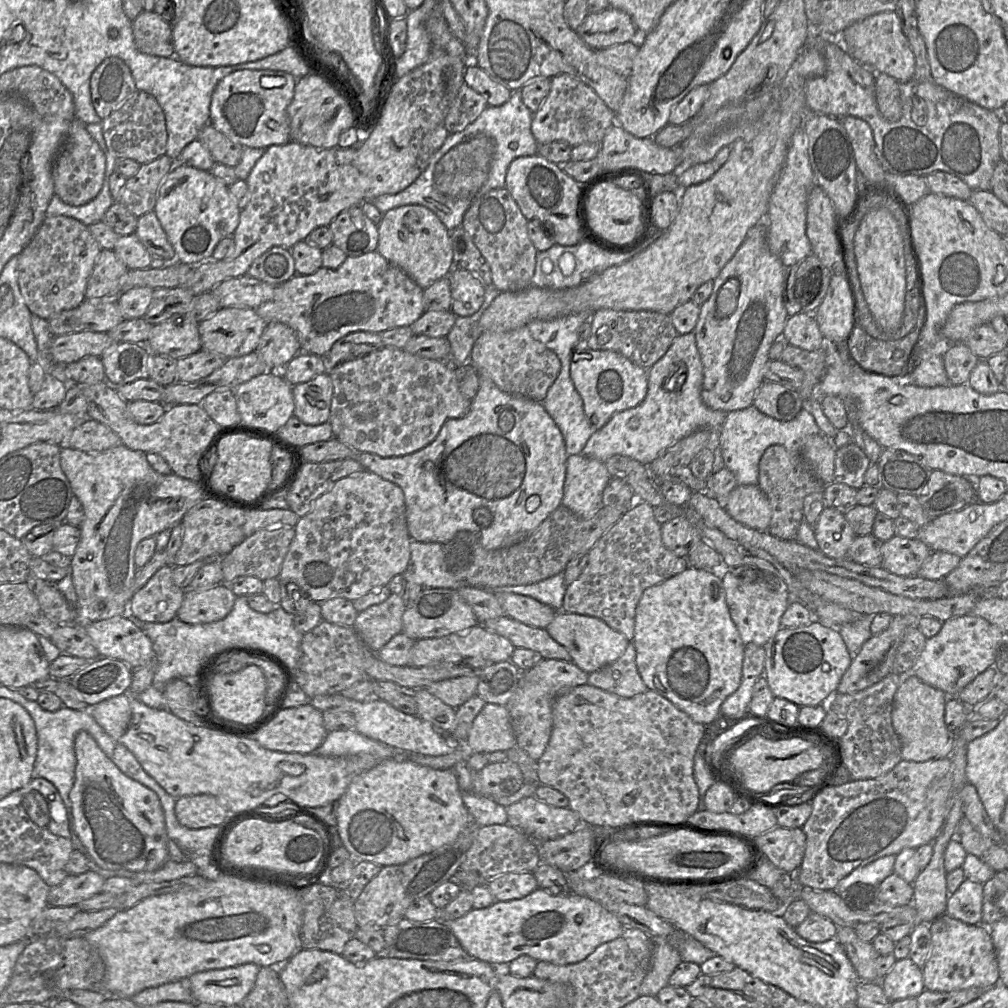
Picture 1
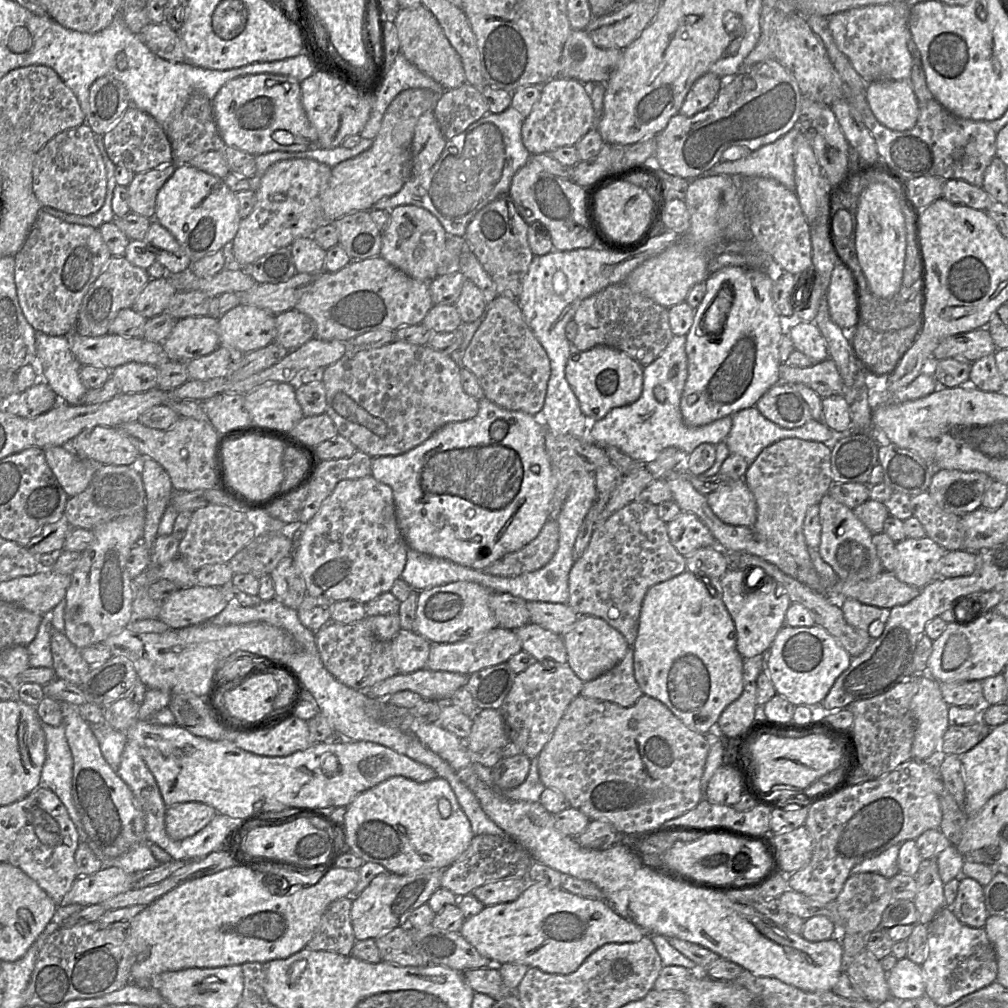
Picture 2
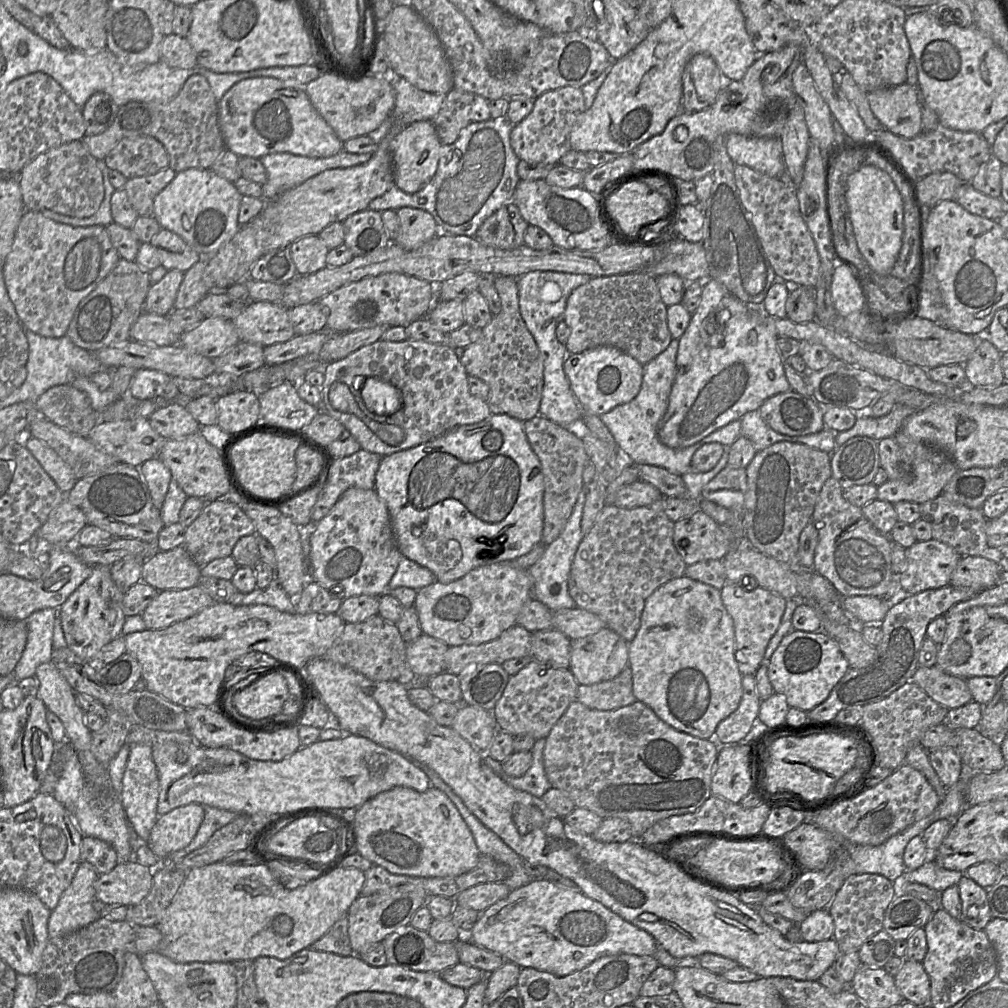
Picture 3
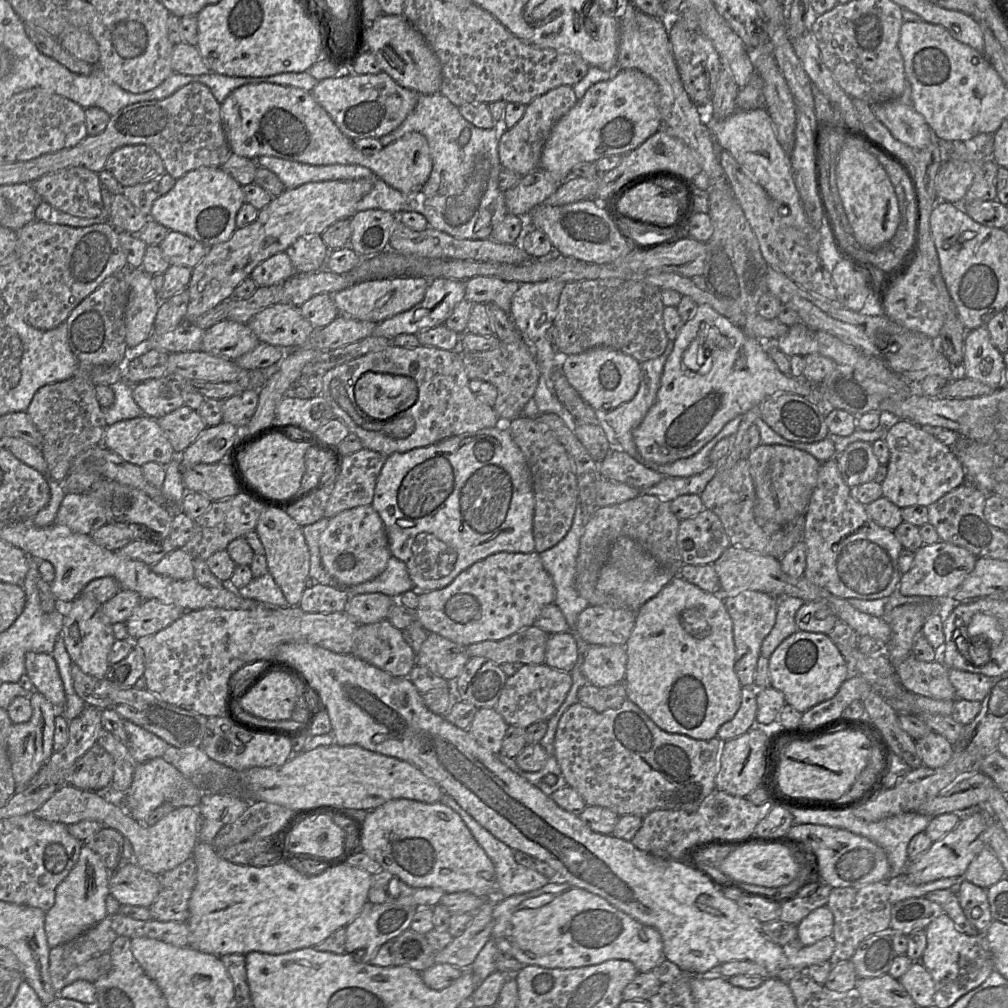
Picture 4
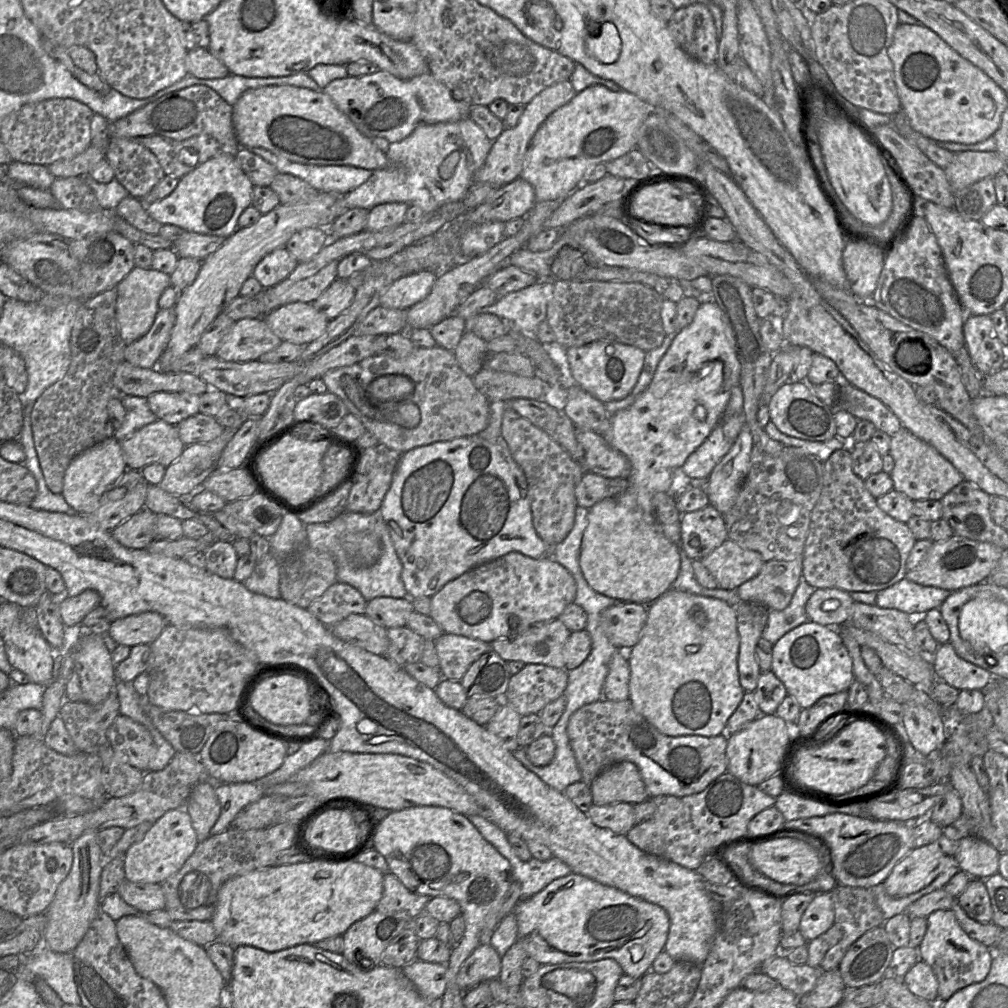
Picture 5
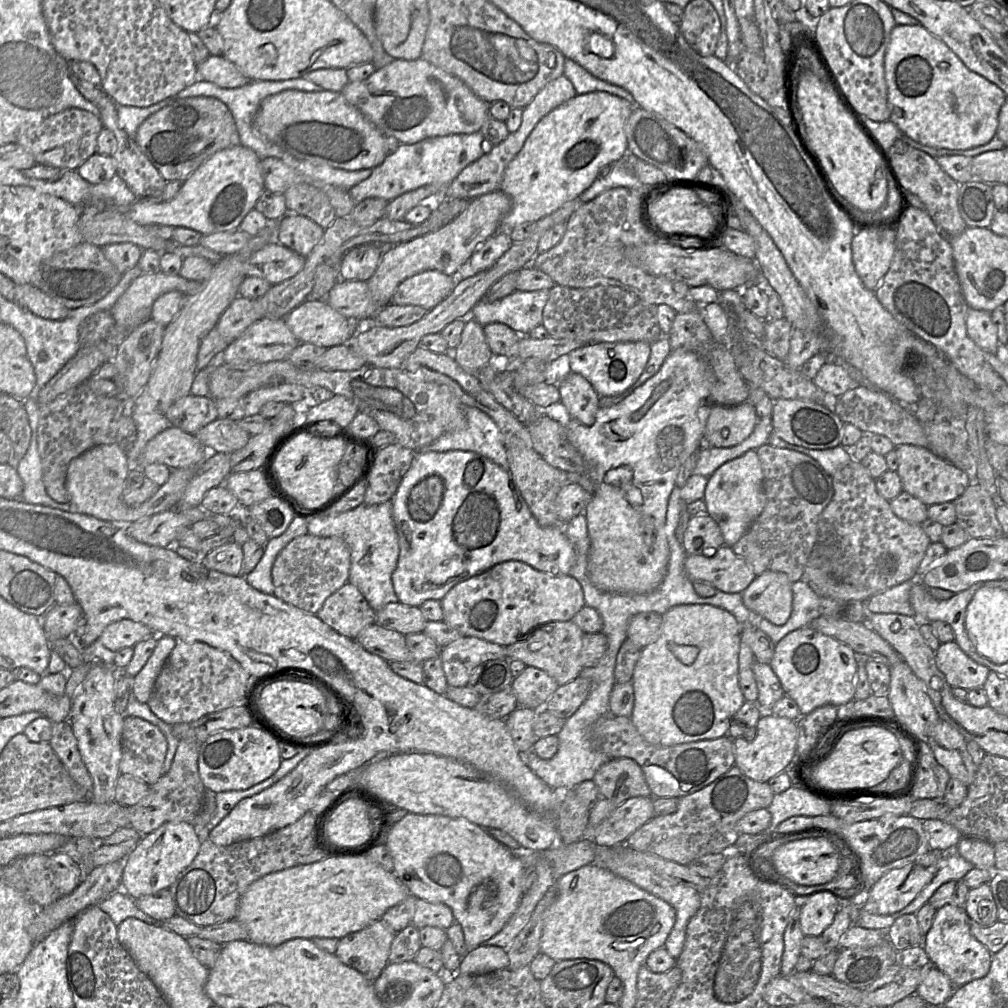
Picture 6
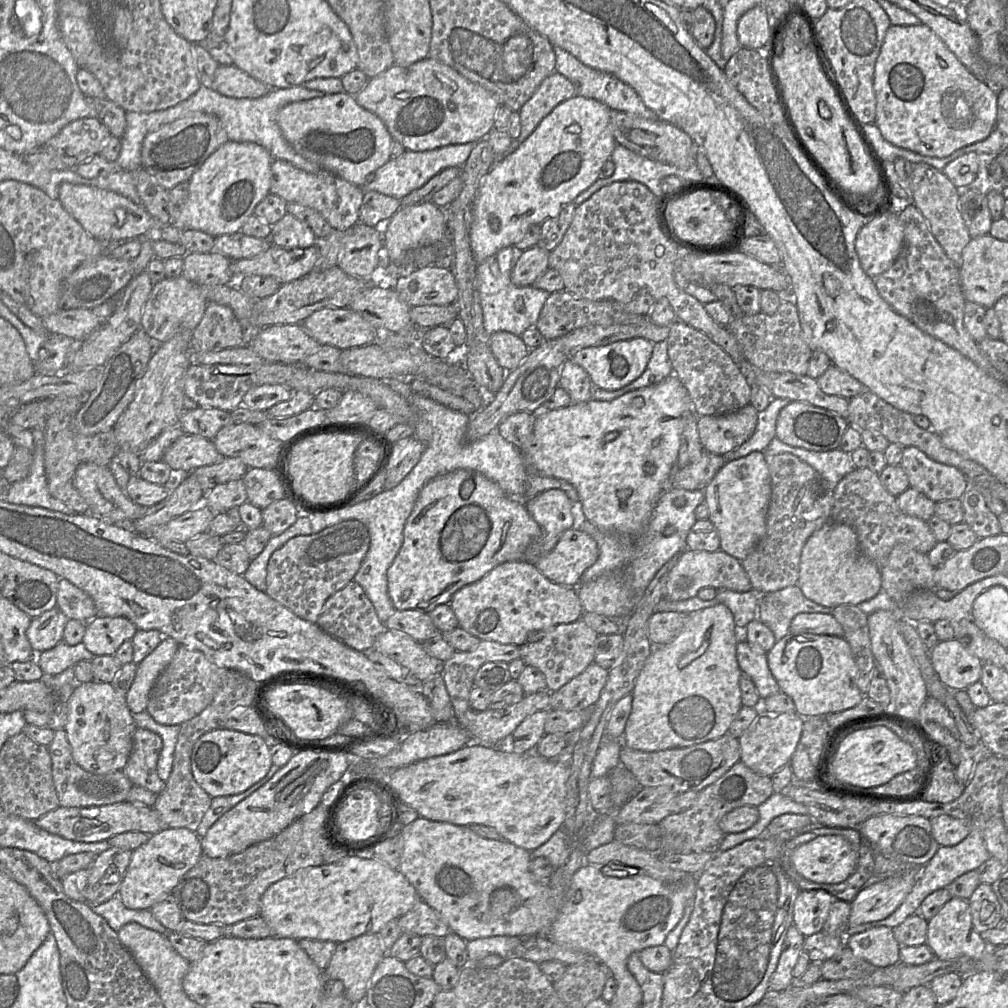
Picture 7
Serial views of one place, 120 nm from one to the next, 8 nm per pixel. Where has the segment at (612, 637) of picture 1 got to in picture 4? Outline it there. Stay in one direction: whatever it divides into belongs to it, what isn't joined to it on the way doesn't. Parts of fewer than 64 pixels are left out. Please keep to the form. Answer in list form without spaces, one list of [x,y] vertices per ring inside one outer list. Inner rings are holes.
[[[589,644],[582,664],[587,682],[607,687],[624,681],[627,653],[622,645]]]

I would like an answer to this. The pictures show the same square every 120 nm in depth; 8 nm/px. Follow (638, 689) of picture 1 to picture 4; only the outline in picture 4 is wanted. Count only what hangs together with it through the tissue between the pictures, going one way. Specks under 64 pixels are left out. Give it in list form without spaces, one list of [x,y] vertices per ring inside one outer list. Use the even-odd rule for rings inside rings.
[[[624,681],[607,687],[587,683],[578,690],[578,701],[597,712],[619,708],[627,699]]]

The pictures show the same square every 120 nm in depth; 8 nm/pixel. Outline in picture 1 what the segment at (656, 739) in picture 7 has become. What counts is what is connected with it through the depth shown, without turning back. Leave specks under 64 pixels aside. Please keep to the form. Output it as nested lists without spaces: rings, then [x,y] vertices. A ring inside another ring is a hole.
[[[688,567],[647,588],[636,608],[633,645],[638,672],[648,689],[668,699],[697,723],[710,725],[719,716],[721,704],[741,683],[745,645],[731,619],[720,571]]]

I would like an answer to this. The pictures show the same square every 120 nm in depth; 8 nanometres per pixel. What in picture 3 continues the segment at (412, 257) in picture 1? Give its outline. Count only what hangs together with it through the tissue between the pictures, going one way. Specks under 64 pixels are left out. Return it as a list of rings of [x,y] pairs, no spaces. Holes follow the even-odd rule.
[[[402,207],[396,213],[400,226],[394,243],[405,249],[415,249],[441,232],[433,216],[424,210]]]

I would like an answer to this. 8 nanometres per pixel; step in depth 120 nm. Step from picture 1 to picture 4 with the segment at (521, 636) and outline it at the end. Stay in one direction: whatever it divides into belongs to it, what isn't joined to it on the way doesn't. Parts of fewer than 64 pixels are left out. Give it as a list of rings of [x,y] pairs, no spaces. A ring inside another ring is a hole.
[[[573,631],[550,634],[546,643],[544,663],[560,671],[571,672],[578,654],[579,648]]]

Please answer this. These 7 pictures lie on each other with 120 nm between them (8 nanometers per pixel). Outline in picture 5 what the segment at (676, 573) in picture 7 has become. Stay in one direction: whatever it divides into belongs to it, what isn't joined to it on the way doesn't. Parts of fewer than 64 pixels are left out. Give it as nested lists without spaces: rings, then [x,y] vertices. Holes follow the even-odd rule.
[[[729,539],[700,560],[715,578],[718,587],[725,590],[737,590],[740,585],[756,577],[765,564],[759,552],[745,549]]]

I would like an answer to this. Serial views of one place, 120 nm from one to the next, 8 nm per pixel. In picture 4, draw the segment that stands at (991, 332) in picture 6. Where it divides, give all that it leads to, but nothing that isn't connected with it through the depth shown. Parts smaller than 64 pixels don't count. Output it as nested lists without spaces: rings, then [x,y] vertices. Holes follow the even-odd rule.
[[[987,326],[967,331],[960,376],[997,389],[1004,385],[1004,369],[1004,356],[992,343]]]

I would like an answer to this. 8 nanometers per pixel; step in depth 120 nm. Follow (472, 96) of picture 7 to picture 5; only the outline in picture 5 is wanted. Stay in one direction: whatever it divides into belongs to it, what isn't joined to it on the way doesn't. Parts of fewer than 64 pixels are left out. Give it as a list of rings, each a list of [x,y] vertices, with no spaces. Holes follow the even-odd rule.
[[[383,70],[359,77],[348,75],[333,80],[322,91],[362,134],[371,139],[382,137],[390,143],[403,140],[422,123],[456,122],[468,118],[471,109],[469,103],[454,99],[452,92],[430,72],[409,80],[399,79]]]

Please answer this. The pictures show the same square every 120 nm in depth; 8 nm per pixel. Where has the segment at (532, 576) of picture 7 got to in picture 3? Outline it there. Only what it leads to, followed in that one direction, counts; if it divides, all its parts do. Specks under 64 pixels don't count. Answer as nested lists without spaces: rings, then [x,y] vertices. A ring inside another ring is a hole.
[[[503,561],[474,568],[450,583],[433,582],[418,590],[414,607],[424,634],[448,646],[478,645],[517,625],[518,615],[530,598],[532,580],[528,571]]]

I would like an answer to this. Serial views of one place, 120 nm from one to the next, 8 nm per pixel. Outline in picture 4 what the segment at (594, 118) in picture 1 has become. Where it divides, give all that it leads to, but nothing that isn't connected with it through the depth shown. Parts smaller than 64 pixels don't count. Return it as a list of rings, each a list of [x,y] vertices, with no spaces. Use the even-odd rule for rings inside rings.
[[[562,85],[533,99],[526,105],[522,118],[511,128],[501,128],[498,155],[502,169],[521,176],[539,169],[543,146],[556,122],[578,101],[573,86]]]

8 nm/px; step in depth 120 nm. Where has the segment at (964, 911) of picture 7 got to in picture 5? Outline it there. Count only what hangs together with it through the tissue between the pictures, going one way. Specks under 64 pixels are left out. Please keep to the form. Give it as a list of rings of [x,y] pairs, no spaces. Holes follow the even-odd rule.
[[[951,909],[937,910],[927,917],[927,930],[917,949],[920,959],[931,966],[938,979],[939,1001],[949,999],[970,984],[983,981],[994,957],[992,949],[968,936]]]

